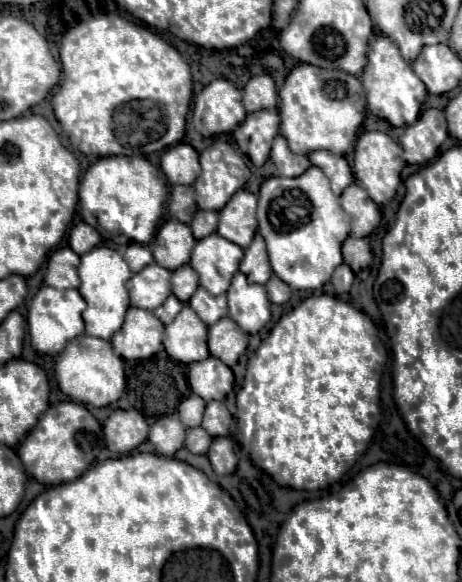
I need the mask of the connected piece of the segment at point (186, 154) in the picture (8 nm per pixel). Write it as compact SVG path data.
M184 142L174 144L162 154L160 168L172 186L174 184L194 184L200 172L198 152L190 144L184 144Z

